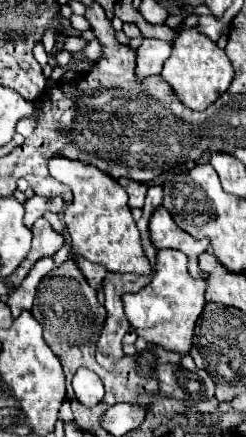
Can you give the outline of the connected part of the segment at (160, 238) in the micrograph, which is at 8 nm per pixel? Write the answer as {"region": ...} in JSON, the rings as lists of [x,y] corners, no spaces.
{"region":[[[157,206],[149,220],[149,240],[155,248],[173,248],[189,258],[189,274],[193,278],[203,278],[205,274],[199,270],[197,256],[207,250],[209,240],[195,240],[187,232],[183,232],[165,210],[165,206]]]}

